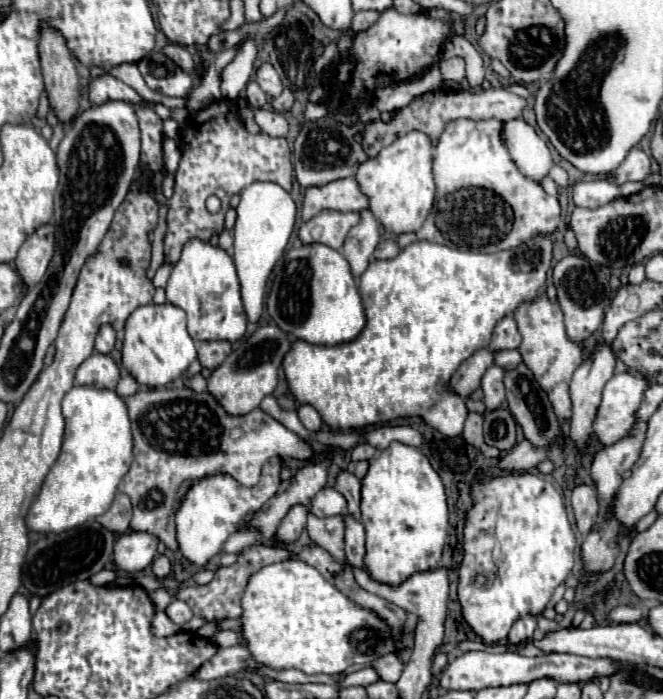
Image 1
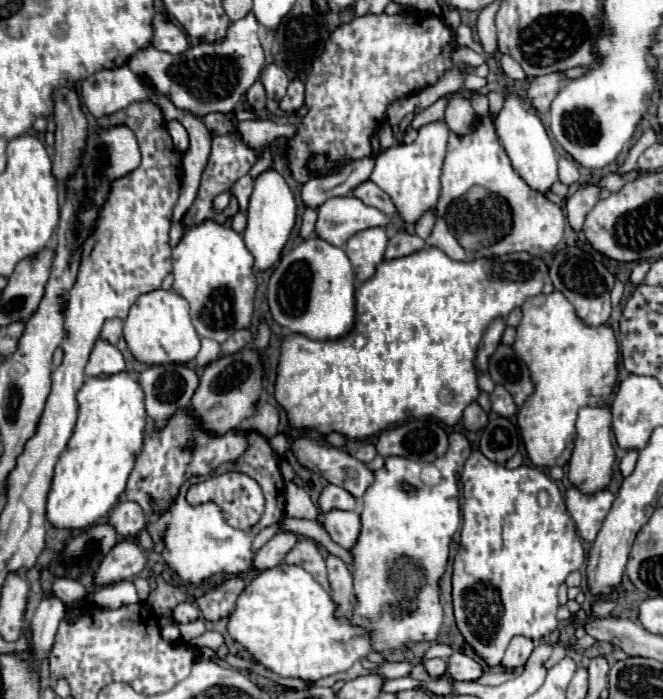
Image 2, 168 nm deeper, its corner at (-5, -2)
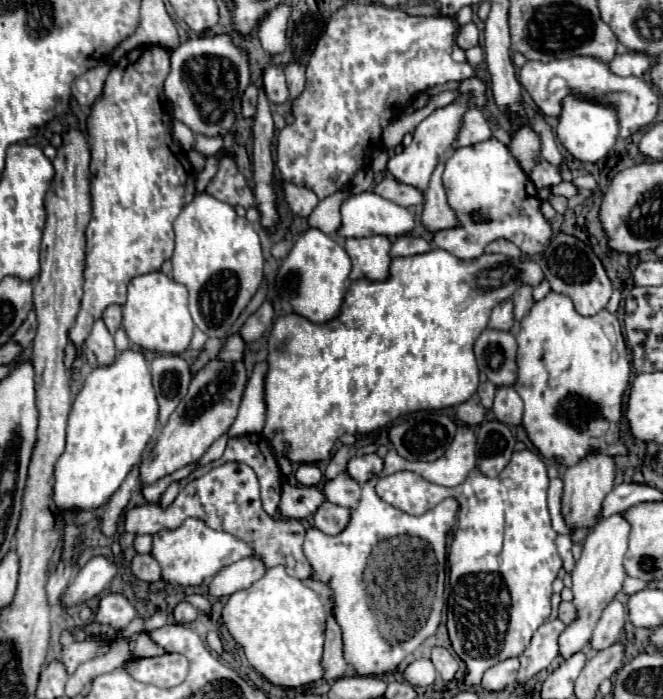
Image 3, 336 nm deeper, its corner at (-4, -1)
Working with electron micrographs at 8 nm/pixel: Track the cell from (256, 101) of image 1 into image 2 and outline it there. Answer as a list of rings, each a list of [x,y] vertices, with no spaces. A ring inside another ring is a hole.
[[[257,80],[257,82],[247,90],[247,102],[249,102],[249,106],[251,106],[255,112],[259,112],[259,110],[265,108],[265,100],[267,100],[265,88],[263,88],[263,84]]]

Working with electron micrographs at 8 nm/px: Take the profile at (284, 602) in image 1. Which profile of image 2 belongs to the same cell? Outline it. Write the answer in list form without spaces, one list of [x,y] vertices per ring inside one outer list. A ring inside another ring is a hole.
[[[279,564],[277,568],[263,570],[253,578],[237,600],[235,612],[229,616],[229,634],[263,666],[285,678],[319,680],[337,672],[345,672],[353,662],[365,658],[371,652],[371,636],[367,628],[353,624],[347,616],[335,616],[337,602],[323,586],[309,576],[301,566]]]

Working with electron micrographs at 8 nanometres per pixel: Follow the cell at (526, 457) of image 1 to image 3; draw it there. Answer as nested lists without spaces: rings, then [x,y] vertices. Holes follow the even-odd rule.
[[[550,291],[542,301],[534,303],[530,313],[522,319],[522,329],[516,335],[518,341],[518,379],[516,391],[524,401],[524,429],[534,447],[560,465],[576,465],[584,455],[604,453],[610,457],[626,455],[628,447],[616,439],[616,415],[624,413],[624,395],[630,383],[630,359],[616,315],[606,309],[584,317],[576,313],[572,301],[566,295]]]

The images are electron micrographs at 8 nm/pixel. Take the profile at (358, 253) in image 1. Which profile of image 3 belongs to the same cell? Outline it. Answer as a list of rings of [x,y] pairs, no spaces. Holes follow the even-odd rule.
[[[384,235],[346,239],[344,247],[352,261],[350,279],[370,279],[384,281],[388,279],[390,267],[390,239]]]

